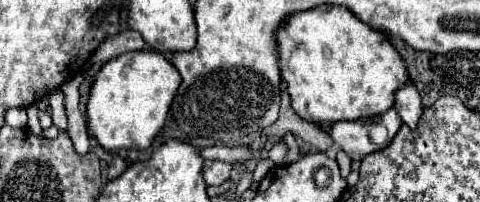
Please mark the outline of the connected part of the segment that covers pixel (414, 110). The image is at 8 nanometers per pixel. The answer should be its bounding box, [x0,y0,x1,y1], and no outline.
[394,83,422,129]

